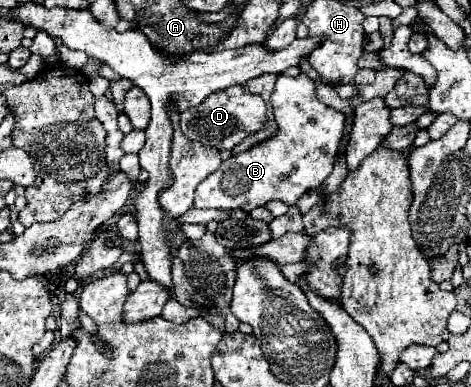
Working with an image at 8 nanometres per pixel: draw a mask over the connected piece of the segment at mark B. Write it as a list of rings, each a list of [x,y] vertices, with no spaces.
[[[279,75],[275,89],[271,93],[271,105],[275,113],[275,121],[279,125],[279,133],[261,145],[255,145],[219,165],[217,171],[213,171],[203,183],[199,183],[195,191],[195,207],[197,209],[245,209],[251,211],[255,207],[263,207],[267,201],[279,199],[287,205],[295,205],[301,195],[307,191],[317,189],[327,175],[331,173],[331,161],[339,154],[340,141],[344,132],[346,116],[339,111],[333,111],[325,103],[321,103],[315,97],[315,83],[307,75]]]

